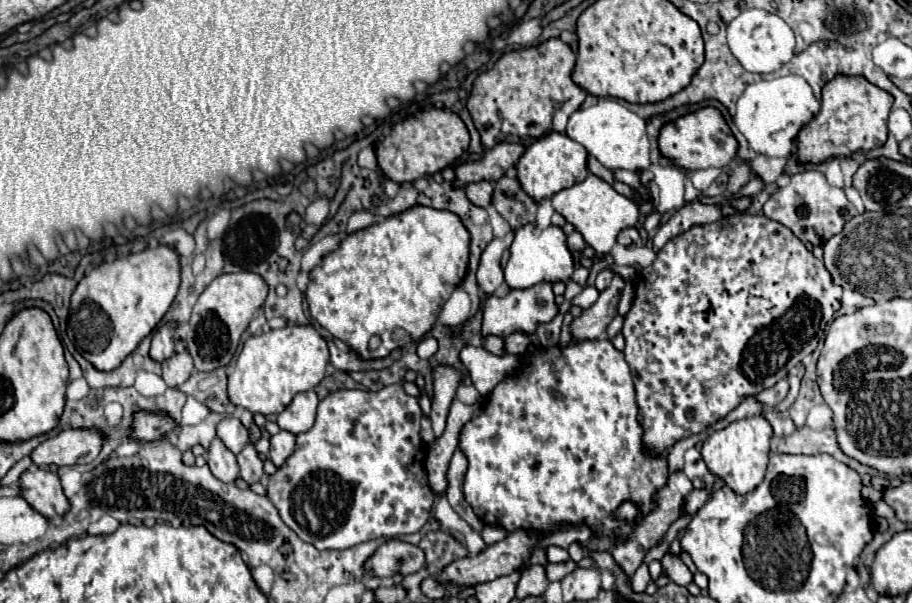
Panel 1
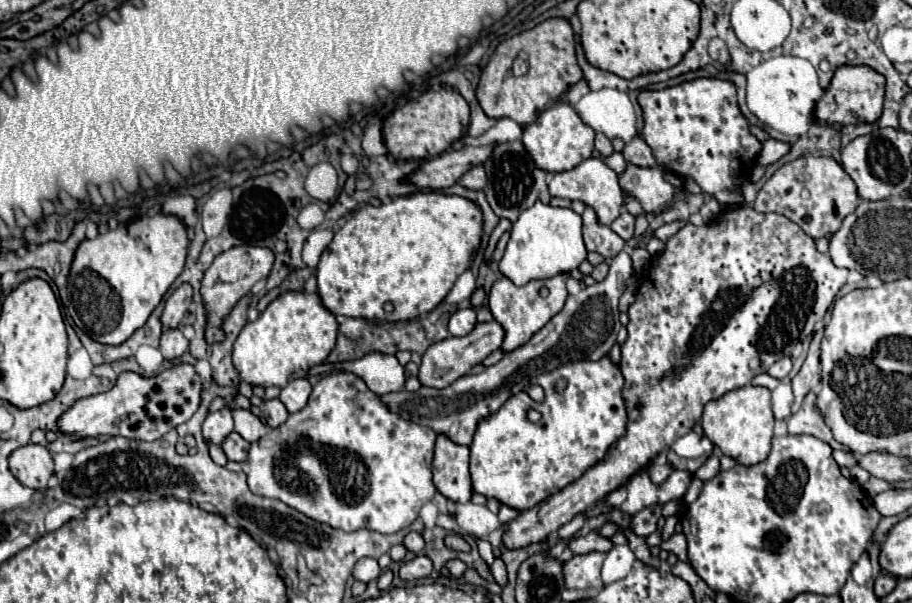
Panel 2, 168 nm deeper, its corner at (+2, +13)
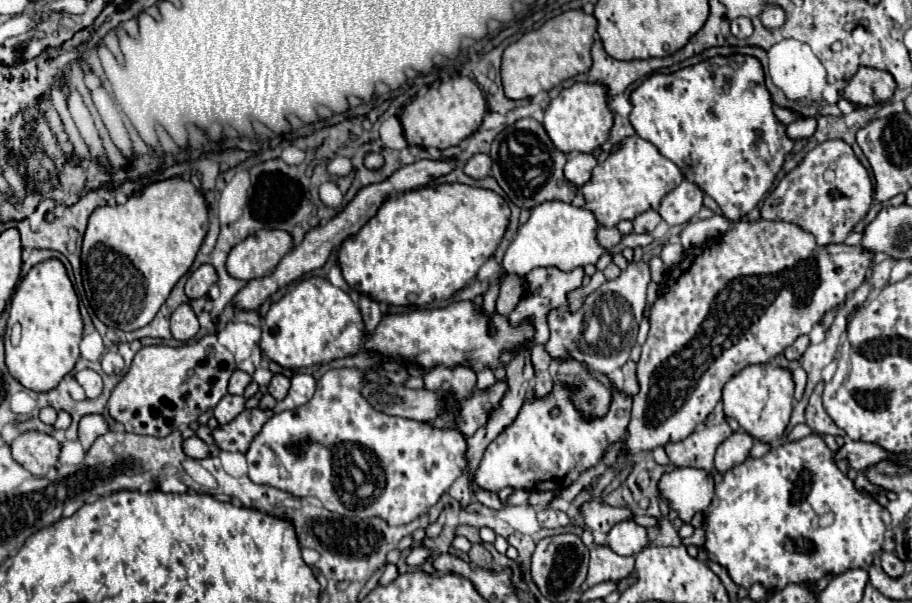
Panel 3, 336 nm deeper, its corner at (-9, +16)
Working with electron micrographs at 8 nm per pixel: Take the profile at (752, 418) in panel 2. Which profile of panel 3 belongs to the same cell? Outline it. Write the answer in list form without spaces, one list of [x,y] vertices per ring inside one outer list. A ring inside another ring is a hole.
[[[770,362],[742,368],[738,374],[734,374],[726,382],[722,392],[726,416],[738,420],[738,424],[756,440],[770,442],[770,444],[784,434],[790,420],[790,412],[792,412],[792,400],[794,400],[792,372],[788,368],[774,366]]]

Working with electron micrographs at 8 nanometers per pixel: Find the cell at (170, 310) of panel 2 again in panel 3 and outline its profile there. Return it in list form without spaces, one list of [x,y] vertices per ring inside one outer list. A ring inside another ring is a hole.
[[[202,264],[196,272],[192,272],[188,276],[188,282],[186,282],[186,294],[190,300],[196,300],[196,298],[202,298],[204,294],[208,294],[208,288],[218,280],[218,274],[214,270],[212,264]]]

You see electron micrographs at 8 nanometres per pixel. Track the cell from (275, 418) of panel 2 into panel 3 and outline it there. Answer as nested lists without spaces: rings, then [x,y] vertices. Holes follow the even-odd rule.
[[[274,374],[272,380],[270,380],[270,384],[268,384],[268,392],[276,400],[282,400],[288,394],[288,388],[290,388],[290,378],[284,376],[284,374]]]

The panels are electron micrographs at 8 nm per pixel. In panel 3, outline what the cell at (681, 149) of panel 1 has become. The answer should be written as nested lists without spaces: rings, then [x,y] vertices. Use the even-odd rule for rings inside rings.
[[[716,56],[670,74],[654,72],[630,94],[630,102],[632,112],[628,120],[636,134],[652,142],[662,156],[682,170],[686,180],[716,200],[722,214],[732,222],[746,216],[764,198],[796,142],[788,138],[786,124],[774,116],[774,102],[764,84],[764,70],[754,56]]]

